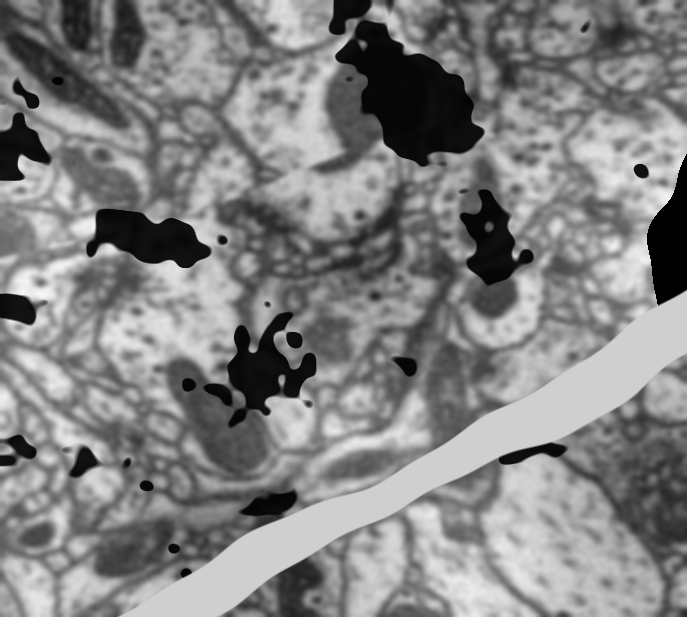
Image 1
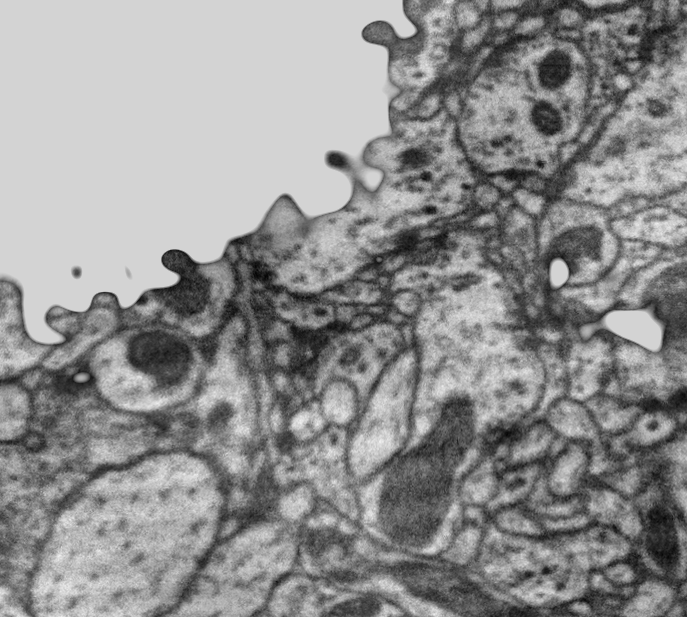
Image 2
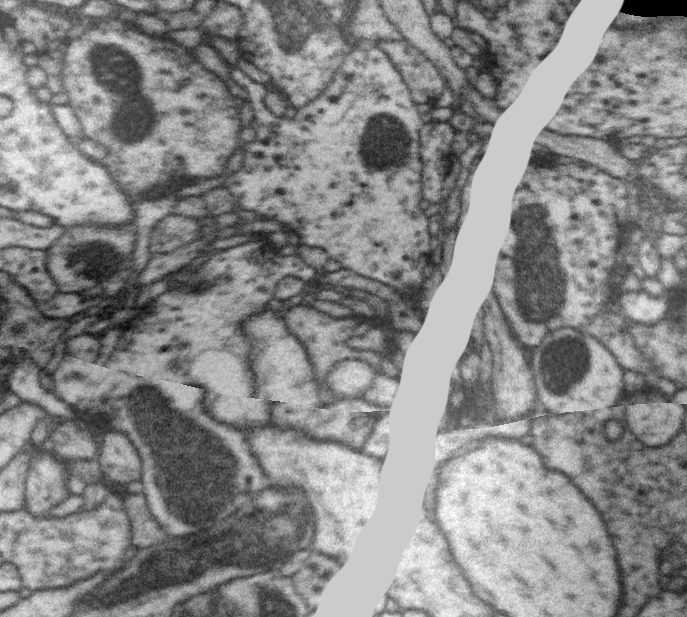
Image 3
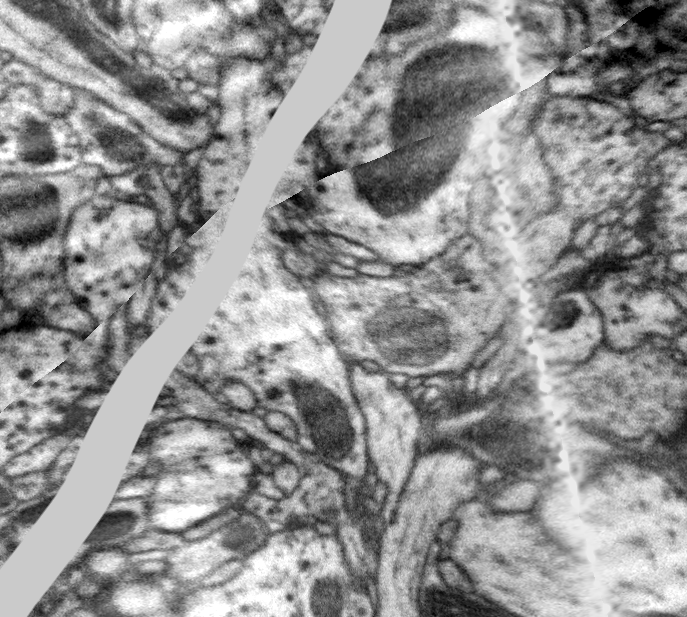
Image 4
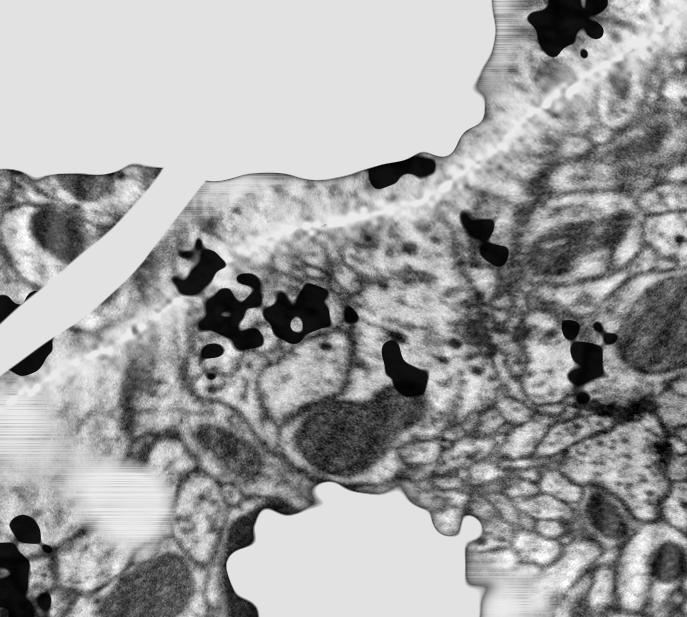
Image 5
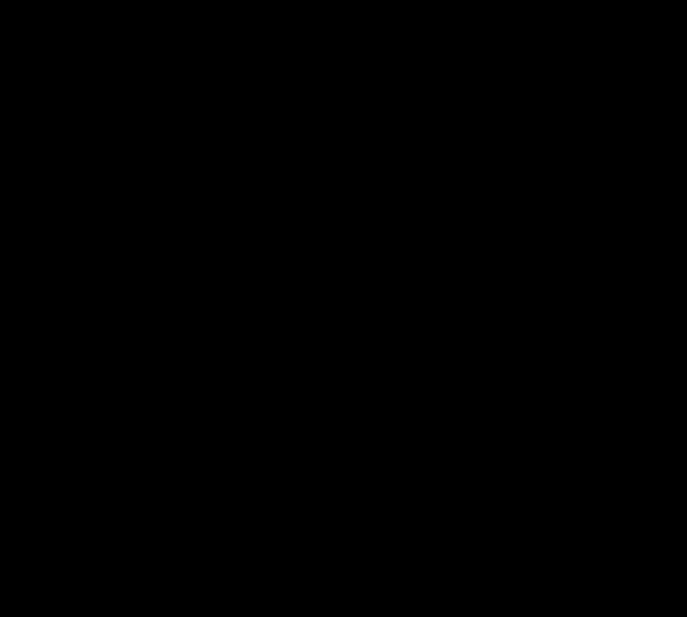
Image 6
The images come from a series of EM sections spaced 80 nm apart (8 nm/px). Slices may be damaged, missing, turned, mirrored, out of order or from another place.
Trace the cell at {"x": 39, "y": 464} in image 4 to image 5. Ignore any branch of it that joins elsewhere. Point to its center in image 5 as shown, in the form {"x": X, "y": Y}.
{"x": 554, "y": 483}

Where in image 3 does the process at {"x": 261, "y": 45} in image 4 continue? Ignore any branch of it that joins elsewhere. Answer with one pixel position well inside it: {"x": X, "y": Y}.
{"x": 169, "y": 121}

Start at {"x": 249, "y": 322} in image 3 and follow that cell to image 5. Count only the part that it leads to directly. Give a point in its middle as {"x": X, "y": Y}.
{"x": 315, "y": 370}

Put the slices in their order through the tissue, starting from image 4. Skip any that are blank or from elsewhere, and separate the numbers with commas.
4, 1, 5, 2, 3

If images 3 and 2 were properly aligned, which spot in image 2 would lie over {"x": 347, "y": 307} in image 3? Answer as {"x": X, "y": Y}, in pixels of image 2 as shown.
{"x": 350, "y": 323}

